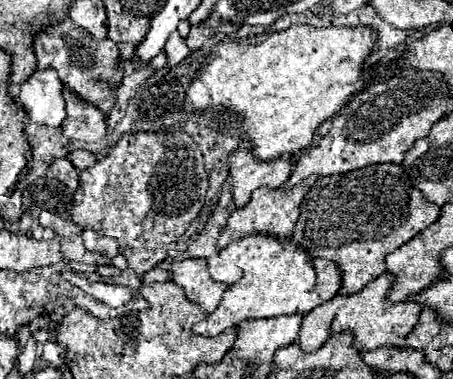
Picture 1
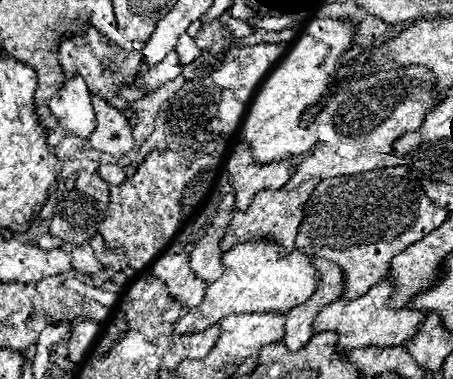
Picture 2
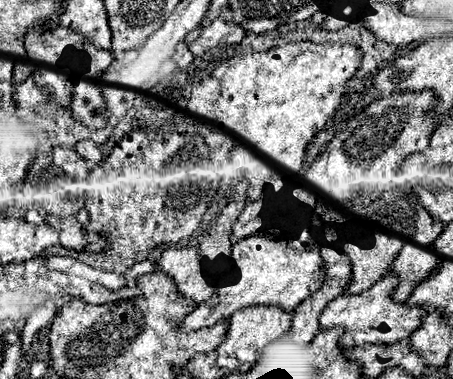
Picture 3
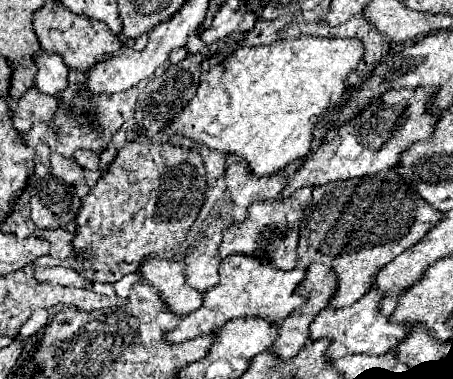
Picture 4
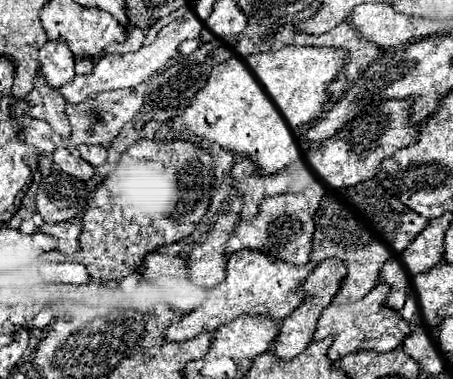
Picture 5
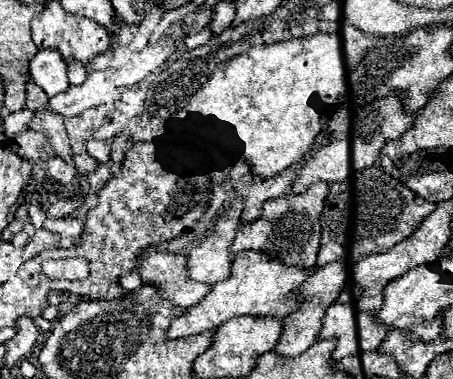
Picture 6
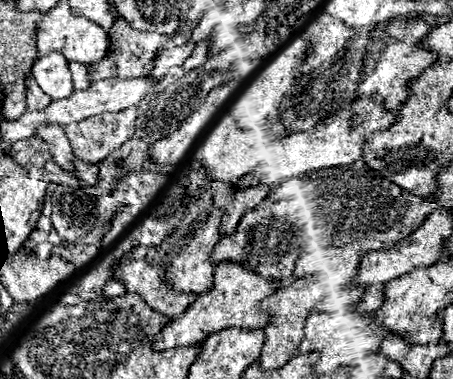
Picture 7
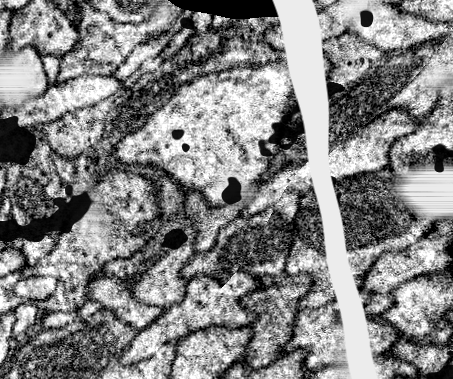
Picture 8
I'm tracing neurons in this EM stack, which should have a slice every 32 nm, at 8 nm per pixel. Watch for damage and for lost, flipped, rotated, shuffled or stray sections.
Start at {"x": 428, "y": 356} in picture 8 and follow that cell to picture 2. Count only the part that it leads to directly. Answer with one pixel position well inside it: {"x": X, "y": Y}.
{"x": 429, "y": 349}

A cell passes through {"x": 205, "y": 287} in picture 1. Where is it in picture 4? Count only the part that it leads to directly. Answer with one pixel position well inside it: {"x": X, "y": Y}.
{"x": 168, "y": 276}

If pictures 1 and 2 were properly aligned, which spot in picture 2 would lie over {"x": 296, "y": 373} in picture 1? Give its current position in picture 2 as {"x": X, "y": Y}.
{"x": 285, "y": 369}

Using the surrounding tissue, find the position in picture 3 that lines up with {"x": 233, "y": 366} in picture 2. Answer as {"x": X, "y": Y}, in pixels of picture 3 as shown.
{"x": 243, "y": 360}

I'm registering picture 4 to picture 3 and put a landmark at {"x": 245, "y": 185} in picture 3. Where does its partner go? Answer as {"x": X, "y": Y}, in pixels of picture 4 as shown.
{"x": 234, "y": 203}

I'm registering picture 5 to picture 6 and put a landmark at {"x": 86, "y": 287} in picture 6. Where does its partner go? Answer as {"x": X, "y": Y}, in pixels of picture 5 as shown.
{"x": 80, "y": 292}

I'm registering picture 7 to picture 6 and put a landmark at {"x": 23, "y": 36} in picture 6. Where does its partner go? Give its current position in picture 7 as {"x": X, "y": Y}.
{"x": 27, "y": 43}

